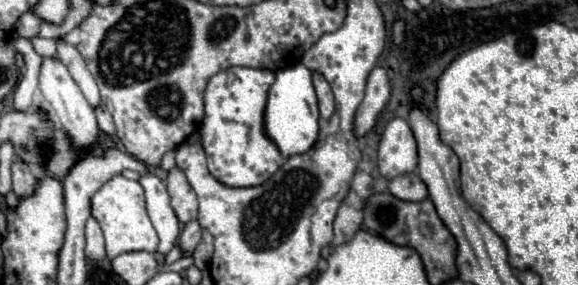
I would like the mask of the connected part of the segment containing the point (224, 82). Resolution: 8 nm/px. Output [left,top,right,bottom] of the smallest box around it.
[200,66,284,188]

